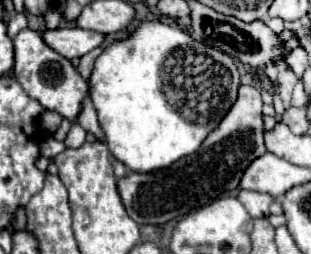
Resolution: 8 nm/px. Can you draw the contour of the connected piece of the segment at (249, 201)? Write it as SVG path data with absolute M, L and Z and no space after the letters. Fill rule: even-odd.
M239 189L239 201L245 205L251 217L267 217L269 205L275 201L275 197L267 193L249 193L245 189Z

